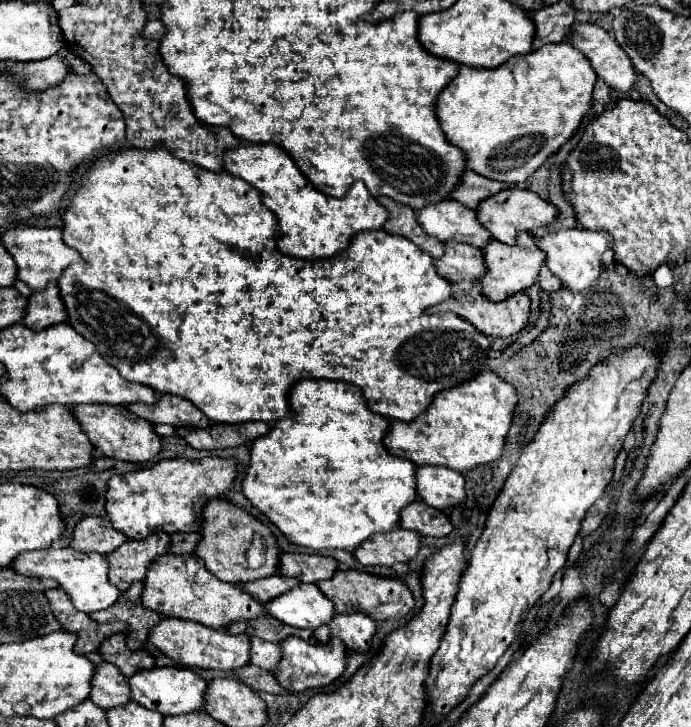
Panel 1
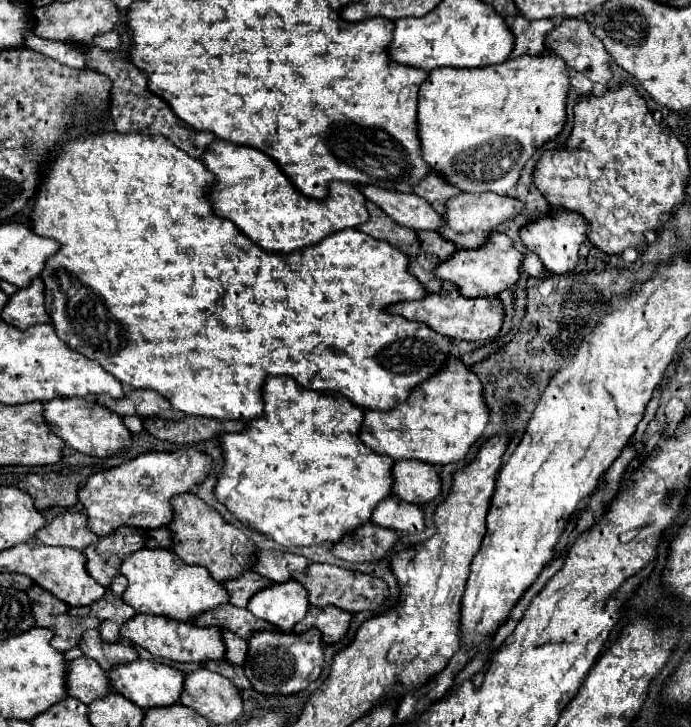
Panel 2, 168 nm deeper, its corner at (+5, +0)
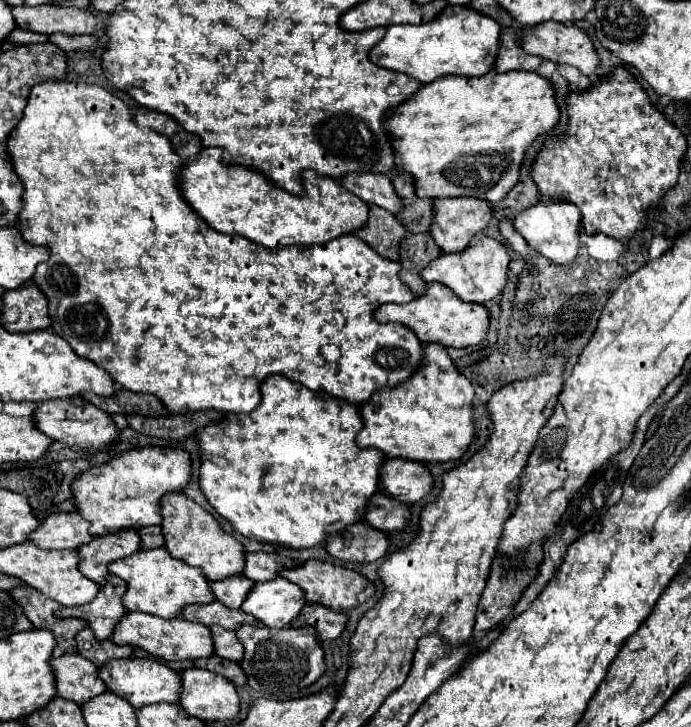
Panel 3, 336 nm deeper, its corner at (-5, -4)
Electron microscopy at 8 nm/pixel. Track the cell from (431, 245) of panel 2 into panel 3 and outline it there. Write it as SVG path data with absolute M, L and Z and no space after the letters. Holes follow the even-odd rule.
M418 233L418 235L404 237L400 249L402 249L402 257L400 257L402 281L416 295L424 295L426 283L422 279L422 271L426 265L430 265L430 261L434 261L442 255L442 249L436 245L436 241L430 237L430 233Z

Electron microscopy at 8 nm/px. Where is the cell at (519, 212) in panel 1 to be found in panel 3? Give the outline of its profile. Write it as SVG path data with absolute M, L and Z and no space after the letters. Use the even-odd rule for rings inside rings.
M458 197L436 201L438 213L434 213L430 235L444 253L464 251L474 235L484 233L494 215L494 207L484 199Z

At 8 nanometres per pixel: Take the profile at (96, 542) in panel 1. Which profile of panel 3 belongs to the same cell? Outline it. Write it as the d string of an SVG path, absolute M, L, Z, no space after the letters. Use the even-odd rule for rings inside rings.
M78 511L52 513L30 541L42 549L78 549L94 539L88 529L90 523Z

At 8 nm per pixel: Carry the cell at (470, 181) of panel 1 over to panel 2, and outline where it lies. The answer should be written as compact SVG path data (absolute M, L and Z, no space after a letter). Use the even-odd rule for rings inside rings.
M430 173L428 177L424 177L424 181L420 181L420 185L416 185L416 189L412 189L412 193L422 197L424 201L428 201L436 209L436 213L444 213L444 209L446 209L444 203L462 191L456 189L454 185L448 185L444 181L444 177Z

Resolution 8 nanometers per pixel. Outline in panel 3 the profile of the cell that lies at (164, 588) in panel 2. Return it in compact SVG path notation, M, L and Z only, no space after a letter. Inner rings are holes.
M158 547L150 551L142 549L130 557L118 559L110 563L110 573L122 577L128 583L128 591L122 597L124 607L128 611L142 611L156 617L172 619L172 617L180 617L184 607L188 605L206 605L216 601L202 569L186 565L180 559L174 559L166 547Z

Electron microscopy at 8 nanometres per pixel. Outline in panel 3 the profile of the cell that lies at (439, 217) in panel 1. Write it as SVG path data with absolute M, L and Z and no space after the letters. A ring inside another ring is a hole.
M350 173L350 177L340 183L368 205L378 205L390 213L400 213L404 209L402 199L396 195L396 189L388 177L374 177L374 173Z

